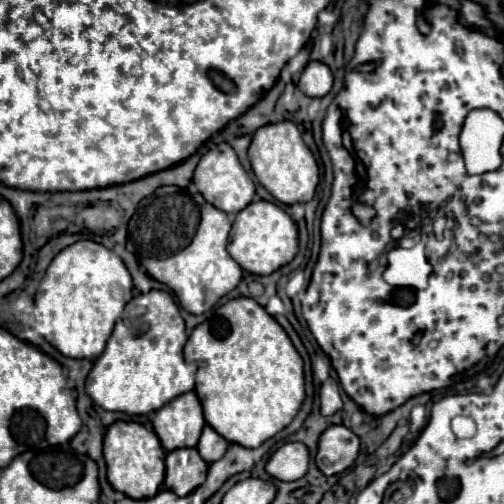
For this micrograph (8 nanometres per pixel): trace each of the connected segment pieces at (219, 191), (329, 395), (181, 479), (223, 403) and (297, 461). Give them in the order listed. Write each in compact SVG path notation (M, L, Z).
M228 143L216 145L214 149L210 149L200 159L192 181L194 181L196 189L204 195L204 199L208 199L208 203L212 203L214 207L218 207L224 213L238 213L238 211L242 211L256 194L254 181L248 177L248 173L244 171L244 167L238 161L234 149Z
M328 379L320 387L320 413L334 415L340 409L342 409L342 399L340 399L338 383L334 379Z
M176 449L166 453L166 489L184 497L200 487L206 479L208 463L200 457L198 449Z
M252 297L230 299L228 303L220 305L204 323L200 323L188 337L184 359L194 361L198 367L194 391L202 403L206 423L230 443L258 447L264 443L264 439L270 439L282 431L294 419L304 401L302 357L278 321L270 317Z
M286 443L270 455L266 463L266 473L280 481L296 481L306 475L308 459L310 455L308 455L306 445Z

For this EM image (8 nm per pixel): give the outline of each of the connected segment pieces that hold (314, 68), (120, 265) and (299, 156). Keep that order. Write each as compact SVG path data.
M310 61L302 71L298 87L308 97L324 97L332 89L332 71L320 61Z
M82 239L64 247L48 265L36 291L34 321L38 333L64 357L96 359L112 335L112 327L132 299L132 277L120 255L112 249Z
M280 121L272 125L260 127L250 143L248 149L248 159L252 163L252 171L256 179L262 183L266 191L274 195L284 205L294 205L294 203L306 203L314 197L316 185L318 185L318 165L306 143L302 141L300 131L292 121Z

